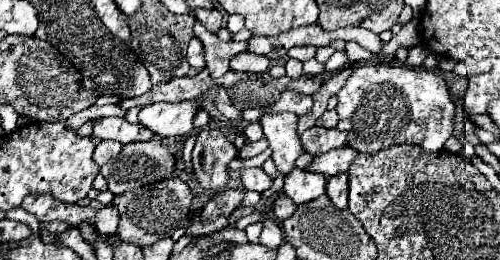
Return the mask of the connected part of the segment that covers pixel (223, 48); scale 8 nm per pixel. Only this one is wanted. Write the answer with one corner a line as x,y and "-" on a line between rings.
195,20
193,32
203,42
207,70
211,72
211,78
223,76
229,70
229,60
247,48
247,42
233,42
233,40
223,42
223,40
219,40
217,34
209,32
199,20

